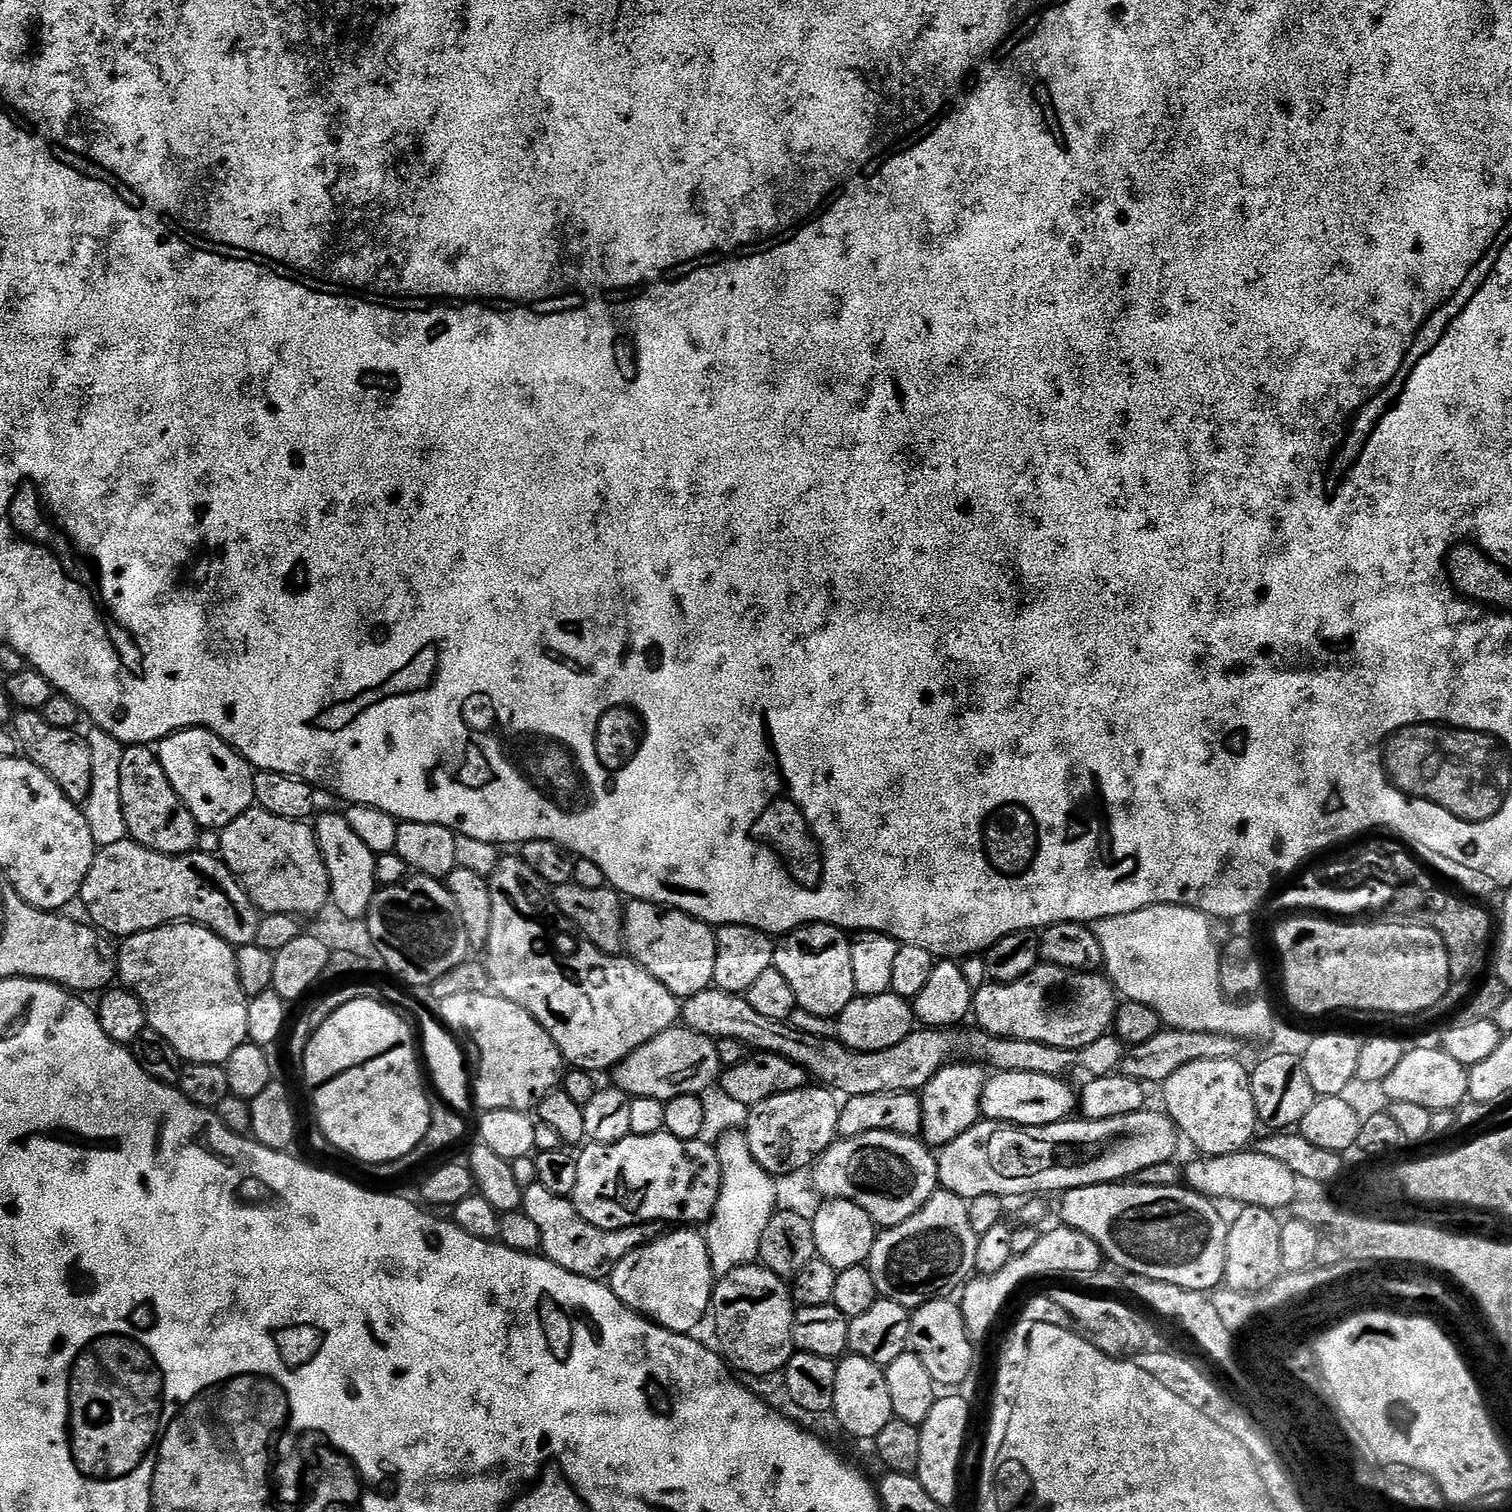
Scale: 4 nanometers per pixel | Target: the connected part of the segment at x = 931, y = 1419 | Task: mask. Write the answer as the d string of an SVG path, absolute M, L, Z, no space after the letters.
M944 1394L937 1398L930 1414L926 1414L923 1424L919 1425L922 1450L918 1453L918 1466L915 1475L918 1477L920 1485L926 1490L926 1494L930 1494L930 1498L934 1498L934 1502L938 1502L941 1510L948 1510L948 1507L955 1505L958 1500L953 1495L955 1491L956 1457L959 1456L961 1436L970 1429L968 1419L972 1416L967 1402L956 1395L960 1394Z

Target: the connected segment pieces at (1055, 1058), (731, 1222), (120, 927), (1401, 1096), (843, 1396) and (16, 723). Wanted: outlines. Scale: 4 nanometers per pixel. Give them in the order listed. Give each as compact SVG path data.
M715 986L687 997L680 1009L680 1020L683 1027L714 1041L737 1040L744 1044L745 1049L778 1054L805 1068L817 1085L830 1088L844 1098L891 1092L919 1093L930 1082L930 1078L938 1074L938 1070L953 1063L957 1057L972 1062L988 1059L996 1072L1046 1074L1061 1078L1068 1078L1071 1072L1077 1072L1083 1078L1093 1080L1119 1073L1120 1063L1126 1053L1124 1041L1115 1034L1098 1038L1098 1042L1090 1042L1090 1046L1085 1048L1055 1048L1042 1042L989 1036L980 1030L914 1030L890 1050L855 1052L841 1044L839 1039L806 1034L793 1028L791 1023L757 1014L754 1006L750 1006L743 995L724 992Z
M743 1131L725 1132L715 1145L715 1150L720 1163L720 1193L712 1218L706 1225L706 1239L712 1271L721 1277L744 1264L753 1263L759 1257L762 1230L766 1230L766 1222L770 1222L773 1212L777 1211L776 1181L769 1172L762 1170L762 1166L758 1166L754 1154L750 1154L748 1137Z
M131 838L114 842L114 846L106 846L97 851L80 888L79 897L89 912L89 921L101 933L112 938L127 938L167 924L191 922L210 929L230 945L254 944L262 915L250 902L244 888L236 881L235 874L224 865L223 860L197 850L187 852L185 856L158 854Z
M1413 1047L1398 1062L1398 1067L1390 1078L1386 1078L1382 1085L1385 1101L1397 1104L1398 1102L1411 1102L1417 1106L1426 1106L1431 1112L1456 1110L1469 1099L1468 1069L1462 1067L1443 1048L1420 1049Z
M845 1355L836 1365L834 1374L834 1406L831 1415L836 1416L840 1428L856 1440L875 1441L882 1429L894 1419L894 1402L890 1402L890 1389L886 1387L886 1374L879 1364L861 1356Z
M17 711L13 715L10 728L23 755L32 760L34 766L46 770L46 774L54 778L58 790L62 790L66 798L83 805L90 794L90 750L87 739L83 735L75 736L77 733L73 729L50 726L40 712Z

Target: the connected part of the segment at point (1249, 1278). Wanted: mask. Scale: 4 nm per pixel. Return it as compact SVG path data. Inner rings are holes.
M1270 1208L1239 1209L1240 1217L1228 1225L1223 1283L1230 1292L1261 1292L1271 1286L1284 1272L1282 1266L1281 1221Z

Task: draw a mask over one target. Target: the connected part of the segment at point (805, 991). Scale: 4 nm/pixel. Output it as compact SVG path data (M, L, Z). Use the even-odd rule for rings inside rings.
M808 924L804 928L795 928L777 943L772 967L790 982L799 1011L830 1020L840 1017L842 1010L856 999L851 945L849 933L832 924Z

